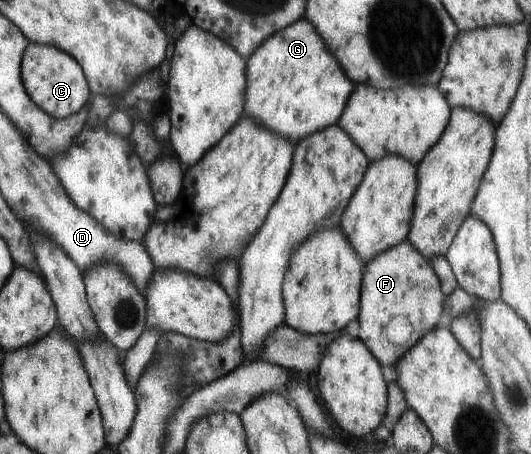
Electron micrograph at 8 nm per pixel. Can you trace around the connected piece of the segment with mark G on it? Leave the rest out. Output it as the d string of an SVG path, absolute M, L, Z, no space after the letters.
M298 19L267 37L245 62L248 85L244 113L298 143L304 135L336 123L354 89L354 81L346 77L308 19Z

